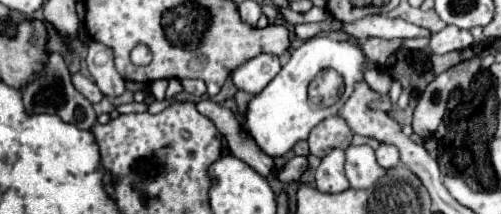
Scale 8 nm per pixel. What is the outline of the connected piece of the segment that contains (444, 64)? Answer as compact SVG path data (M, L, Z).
M447 52L447 54L441 54L441 56L435 56L435 54L433 54L433 56L431 56L431 62L433 62L435 74L441 74L441 72L453 68L455 64L459 64L459 62L461 62L459 54L461 54L461 52Z

